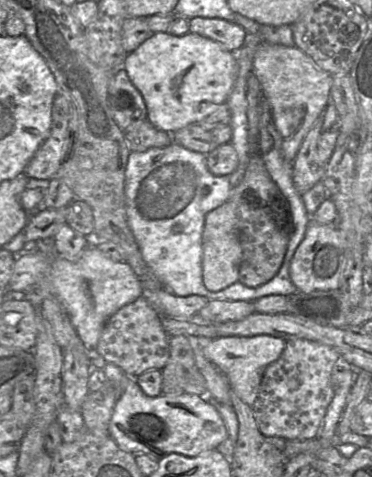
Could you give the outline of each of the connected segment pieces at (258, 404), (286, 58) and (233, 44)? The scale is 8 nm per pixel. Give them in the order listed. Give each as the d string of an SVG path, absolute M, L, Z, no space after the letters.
M306 339L286 341L280 357L270 364L262 377L258 397L252 406L260 431L267 437L281 437L288 440L315 438L319 432L327 408L334 396L331 374L341 355L332 347Z
M261 42L256 50L252 72L261 84L265 100L271 107L273 123L282 137L282 154L286 160L293 162L307 133L315 121L322 116L326 106L331 101L332 75L315 66L310 57L298 47L287 47L267 42Z
M194 17L188 20L191 33L212 39L234 53L243 46L248 35L242 26L225 19Z

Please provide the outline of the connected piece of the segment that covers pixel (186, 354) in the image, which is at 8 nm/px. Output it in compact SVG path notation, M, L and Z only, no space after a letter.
M169 336L170 357L161 370L162 394L207 396L206 380L196 365L188 336Z

